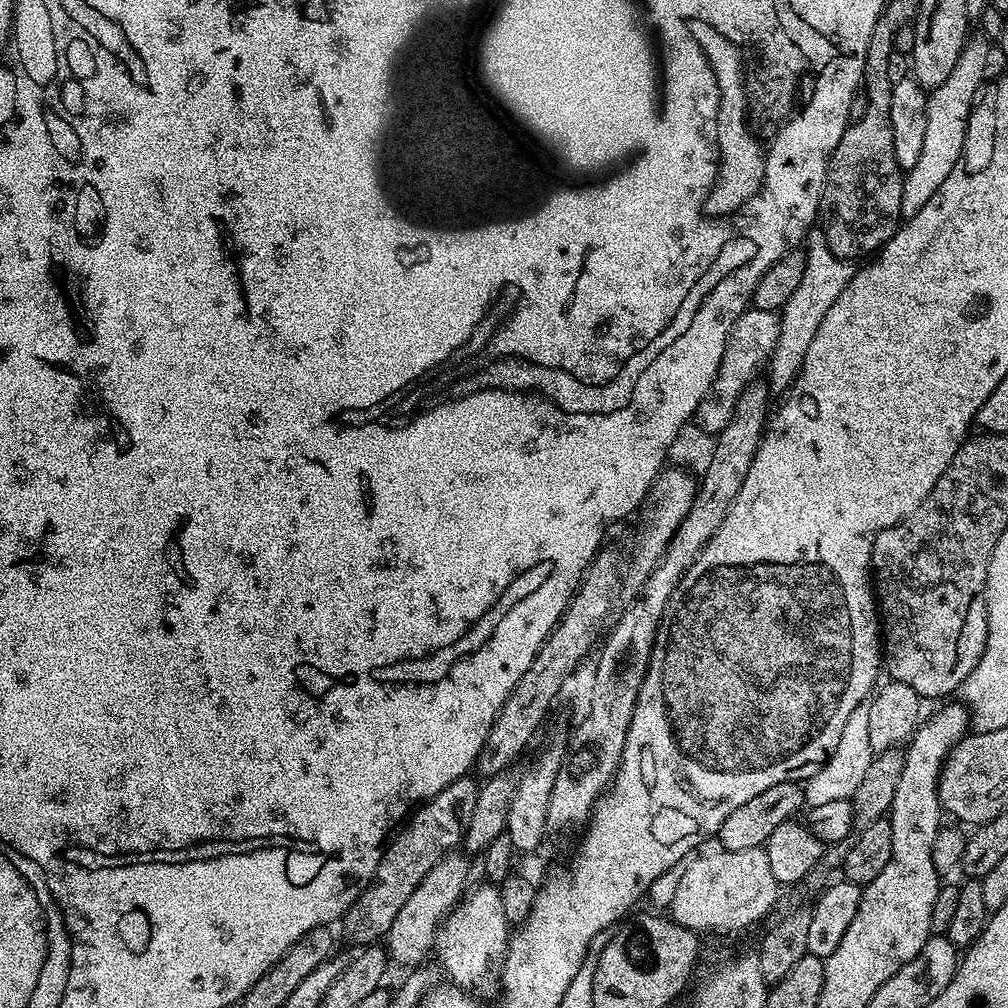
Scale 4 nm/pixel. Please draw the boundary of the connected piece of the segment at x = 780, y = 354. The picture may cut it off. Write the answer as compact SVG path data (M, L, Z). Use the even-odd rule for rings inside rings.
M818 226L809 229L804 239L806 268L803 270L802 281L794 290L793 297L786 302L786 306L781 308L779 313L779 338L775 344L775 350L768 363L768 377L766 383L769 393L777 398L783 397L788 389L792 387L797 374L801 370L802 362L810 350L810 343L818 332L818 327L822 324L822 319L830 310L842 290L849 284L850 278L855 272L855 265L851 261L837 258L829 249L826 243L825 232Z

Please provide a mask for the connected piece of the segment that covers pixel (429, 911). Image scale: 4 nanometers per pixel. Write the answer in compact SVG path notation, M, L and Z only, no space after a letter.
M449 854L437 862L422 878L418 890L410 894L406 901L406 906L398 910L398 918L394 918L394 926L390 926L386 937L386 952L396 964L412 964L408 966L420 966L425 963L424 960L433 951L436 943L436 931L440 928L440 923L444 917L460 903L465 895L466 887L464 883L468 880L468 864L463 860L463 855Z

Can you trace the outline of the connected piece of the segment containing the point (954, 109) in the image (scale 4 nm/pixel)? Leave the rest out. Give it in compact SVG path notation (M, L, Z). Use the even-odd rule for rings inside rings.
M976 38L969 39L958 62L954 62L954 70L950 70L950 78L946 78L942 86L931 89L926 110L926 138L922 141L922 154L919 155L918 162L914 162L914 166L907 169L904 177L902 213L905 217L918 214L918 210L922 210L922 206L926 206L930 198L934 198L938 186L942 186L942 182L950 178L950 170L954 170L964 149L968 115L972 113L972 105L981 91L980 83L984 80L984 71L987 68L987 42Z

